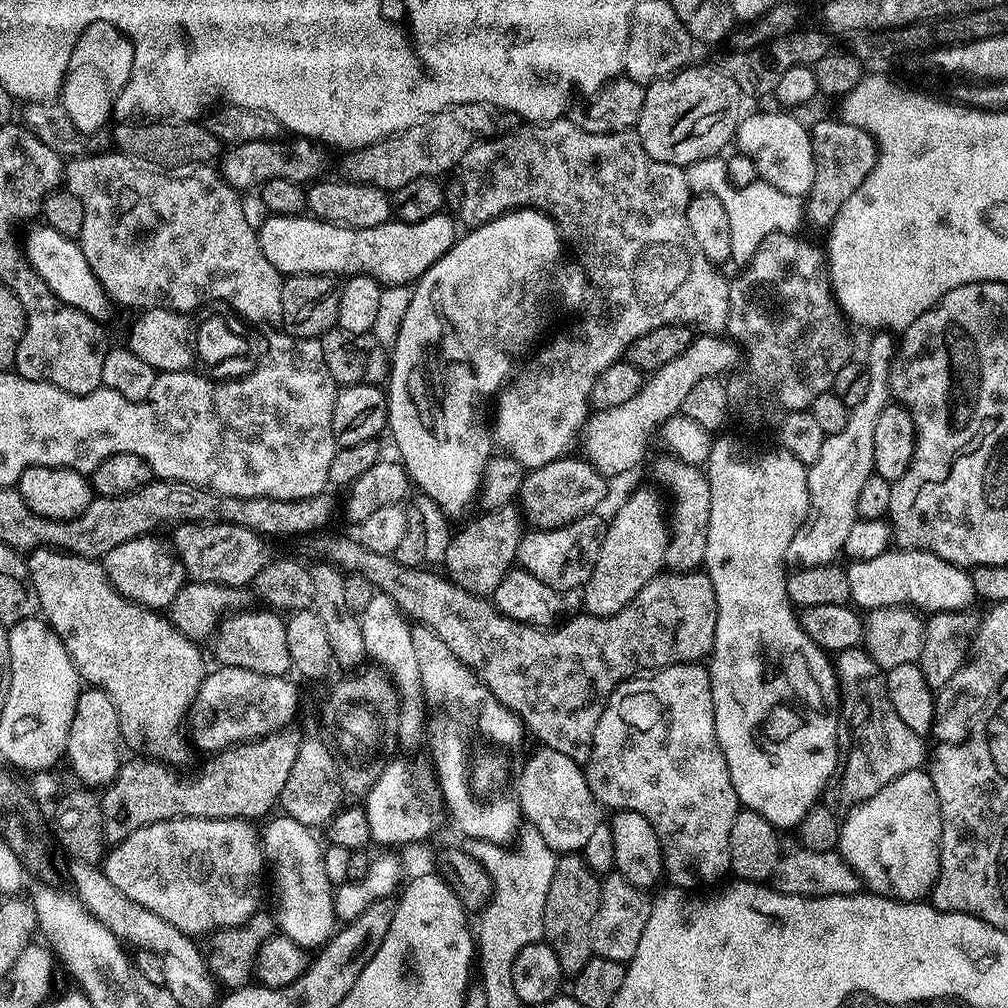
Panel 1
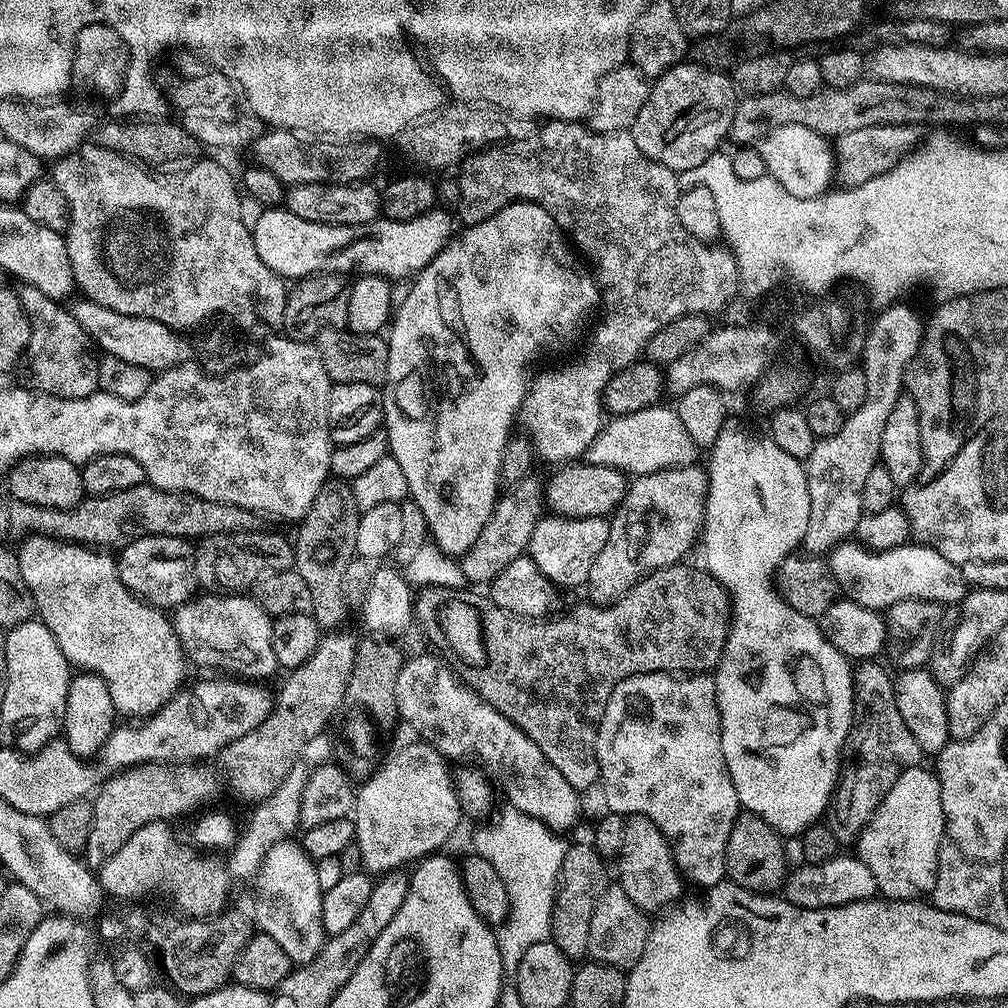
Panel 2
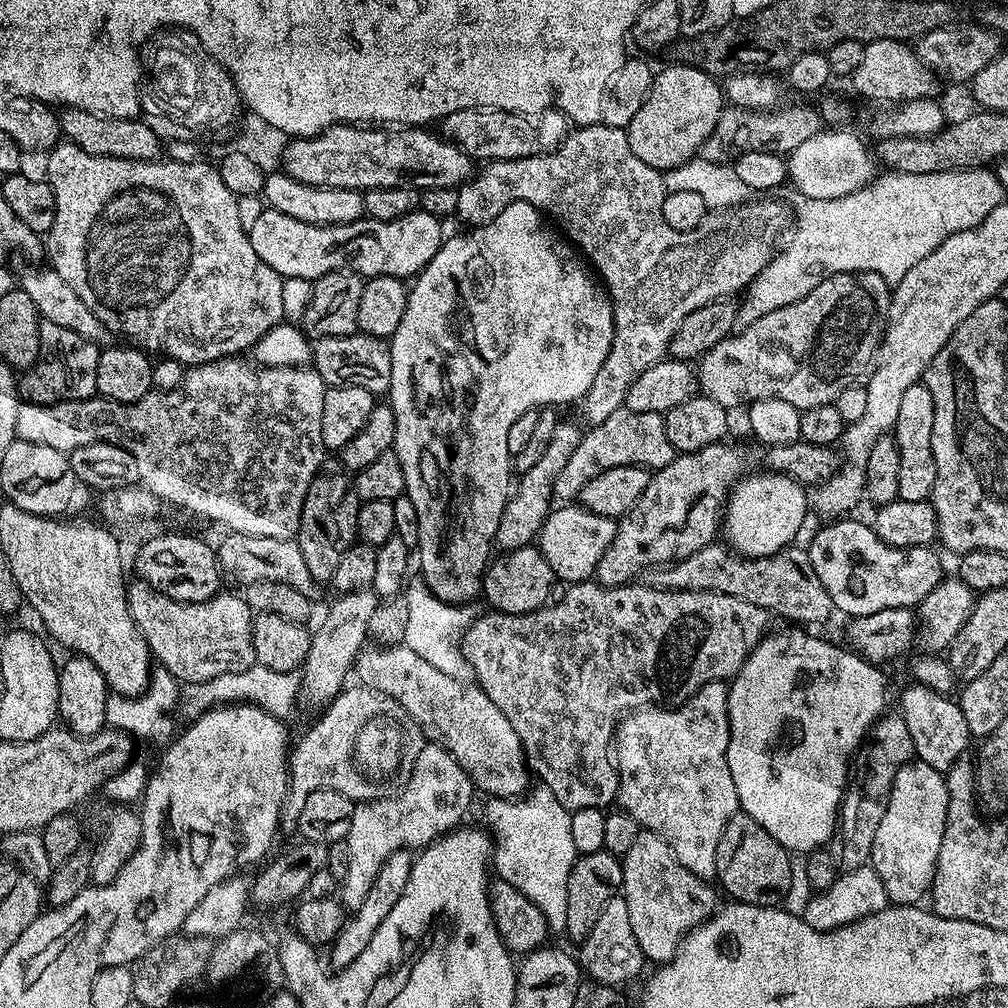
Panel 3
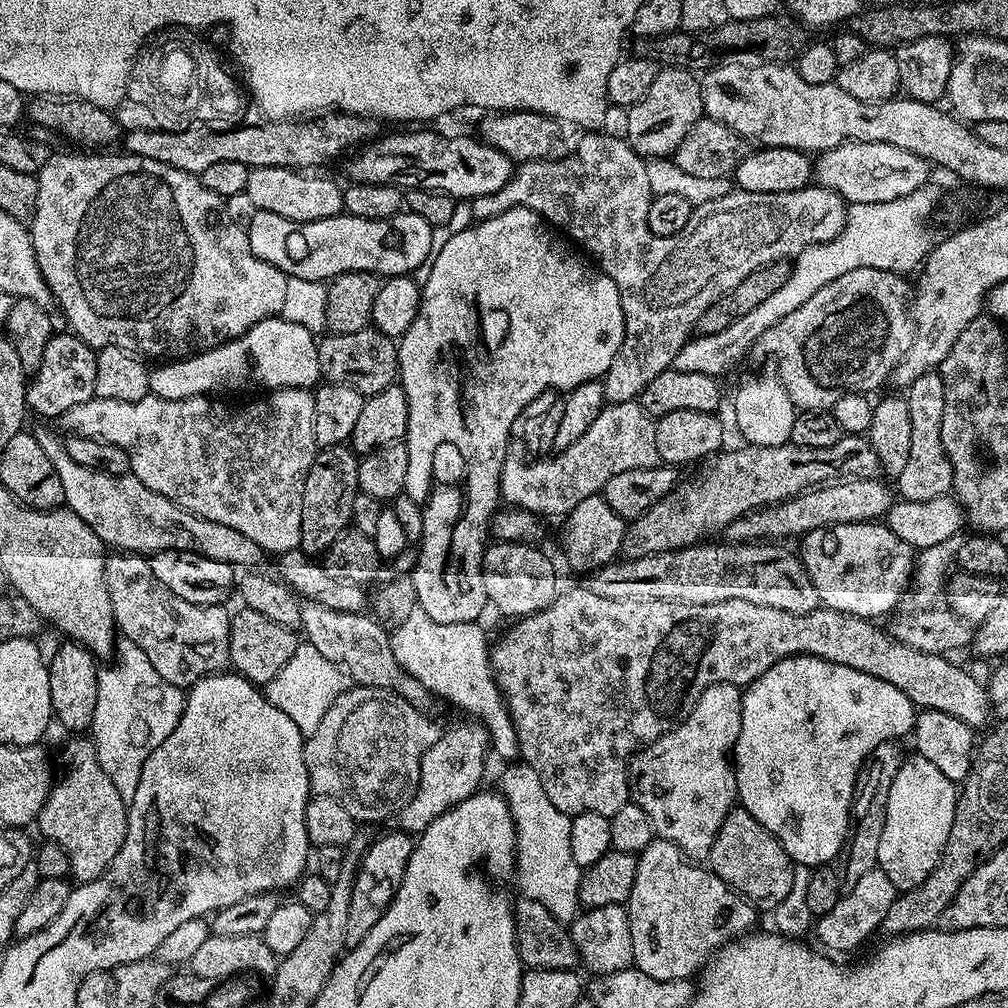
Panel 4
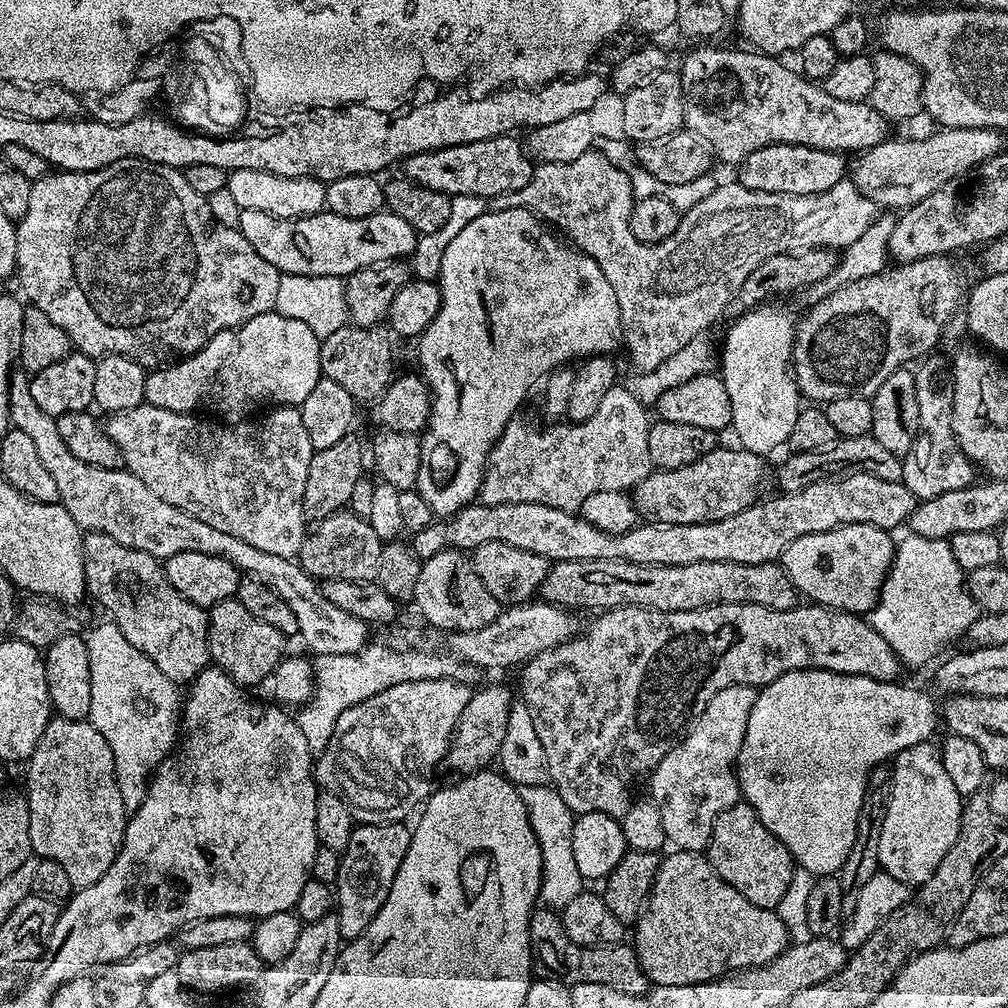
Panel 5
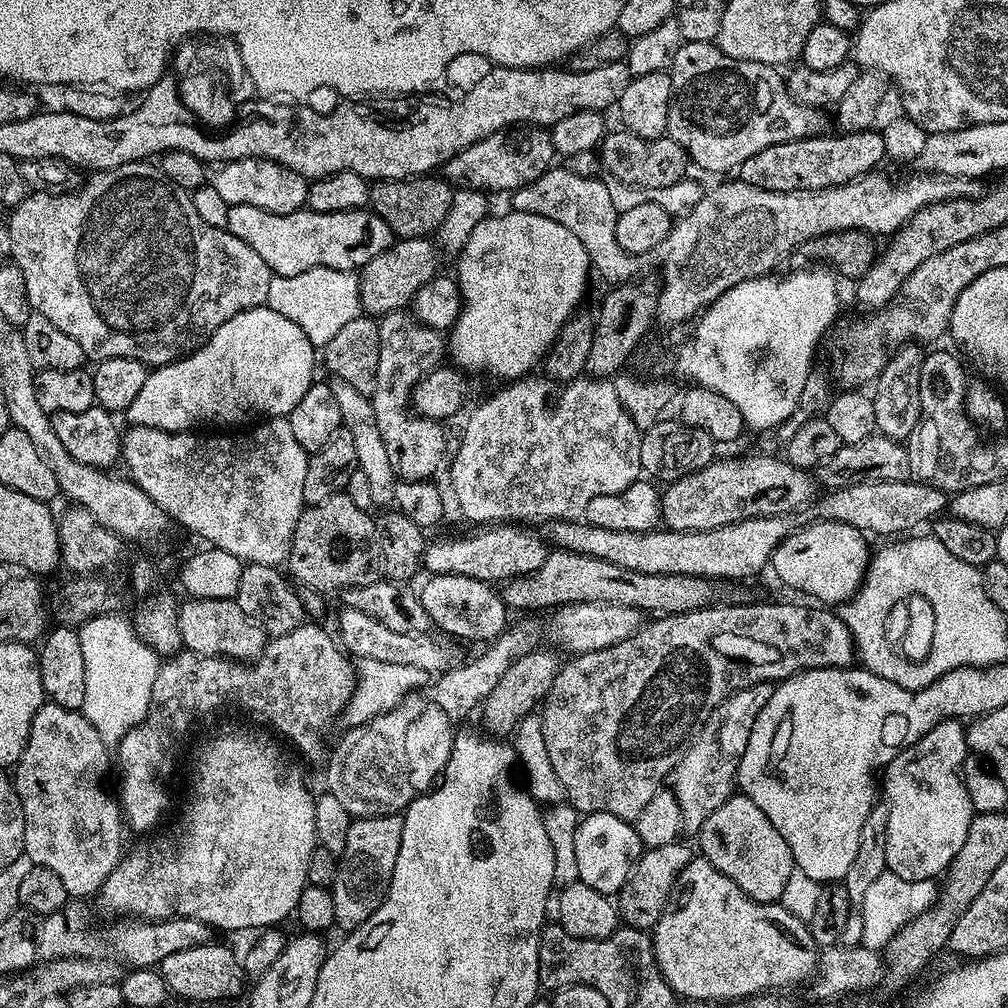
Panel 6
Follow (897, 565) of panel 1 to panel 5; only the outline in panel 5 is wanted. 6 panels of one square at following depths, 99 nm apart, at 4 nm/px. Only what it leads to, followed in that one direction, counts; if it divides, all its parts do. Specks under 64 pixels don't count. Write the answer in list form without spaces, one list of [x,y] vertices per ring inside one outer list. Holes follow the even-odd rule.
[[[843,524],[841,528],[826,530],[822,534],[806,534],[806,538],[794,538],[794,542],[786,546],[782,567],[805,601],[838,612],[867,614],[878,602],[880,588],[883,587],[884,579],[888,576],[892,560],[896,556],[896,544],[888,536],[891,535],[885,529],[869,524]]]

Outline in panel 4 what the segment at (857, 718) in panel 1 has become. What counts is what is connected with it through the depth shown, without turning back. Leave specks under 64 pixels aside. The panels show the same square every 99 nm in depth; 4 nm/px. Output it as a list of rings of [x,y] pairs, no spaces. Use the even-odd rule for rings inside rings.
[[[895,740],[882,742],[882,746],[874,746],[874,750],[860,767],[856,793],[852,795],[851,835],[834,864],[839,874],[841,891],[853,889],[864,874],[877,867],[878,841],[882,838],[882,826],[886,826],[886,802],[890,798],[890,782],[894,782],[894,774],[898,774],[906,759],[906,752],[900,746]]]

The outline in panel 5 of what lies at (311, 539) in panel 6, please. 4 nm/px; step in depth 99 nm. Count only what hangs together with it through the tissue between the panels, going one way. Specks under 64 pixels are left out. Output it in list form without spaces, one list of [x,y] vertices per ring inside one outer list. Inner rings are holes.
[[[352,511],[335,512],[326,518],[315,521],[305,535],[298,562],[317,581],[349,580],[362,582],[375,581],[378,574],[378,562],[382,562],[384,544],[374,534],[363,516],[356,516]]]

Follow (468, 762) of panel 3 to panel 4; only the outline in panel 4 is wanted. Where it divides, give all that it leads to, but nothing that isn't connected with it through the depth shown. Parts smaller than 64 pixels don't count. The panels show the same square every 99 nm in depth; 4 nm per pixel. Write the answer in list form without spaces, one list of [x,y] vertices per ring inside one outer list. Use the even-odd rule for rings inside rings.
[[[309,600],[303,601],[300,605],[300,628],[305,632],[307,643],[314,646],[314,650],[318,650],[318,654],[322,654],[322,658],[326,658],[326,662],[334,662],[334,666],[338,666],[340,671],[352,676],[357,685],[366,688],[387,688],[389,692],[396,692],[402,698],[406,698],[410,703],[417,706],[424,706],[424,703],[430,699],[428,689],[422,686],[422,682],[418,682],[407,672],[402,671],[400,663],[394,658],[394,650],[392,649],[392,641],[389,633],[383,628],[379,622],[371,615],[364,612],[339,612],[338,610],[326,610],[326,606],[318,606]]]

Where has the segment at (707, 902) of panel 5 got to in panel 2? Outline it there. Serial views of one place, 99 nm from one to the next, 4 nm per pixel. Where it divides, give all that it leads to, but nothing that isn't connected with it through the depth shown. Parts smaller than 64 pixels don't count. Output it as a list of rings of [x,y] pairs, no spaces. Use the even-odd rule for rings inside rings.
[[[629,816],[625,819],[622,850],[614,858],[614,872],[615,875],[616,872],[620,875],[618,883],[622,890],[626,890],[626,898],[630,898],[636,909],[644,914],[663,913],[685,895],[683,892],[686,884],[676,867],[676,859],[672,856],[668,839],[662,834],[662,830],[658,830],[658,826],[654,826],[654,822],[650,822],[650,818],[645,816]]]

